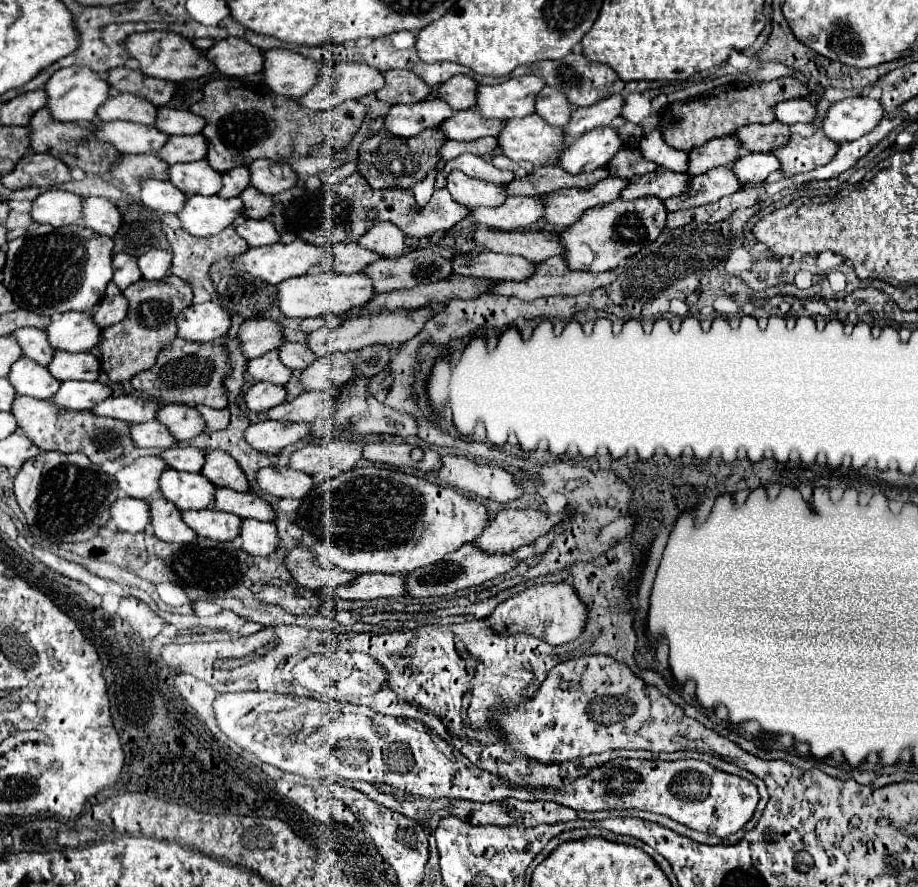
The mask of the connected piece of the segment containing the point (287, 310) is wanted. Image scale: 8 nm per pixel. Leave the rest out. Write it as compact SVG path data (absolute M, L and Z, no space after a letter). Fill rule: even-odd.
M314 271L306 273L302 277L286 279L278 285L278 307L284 317L318 317L326 313L342 315L350 309L364 307L372 297L376 295L372 279L366 273L352 273L352 275L340 275L336 271Z

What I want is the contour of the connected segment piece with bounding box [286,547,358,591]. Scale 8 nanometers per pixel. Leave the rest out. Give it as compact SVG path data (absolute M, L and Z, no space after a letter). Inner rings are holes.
M296 547L286 557L286 567L290 569L292 577L298 581L298 585L306 589L336 589L340 585L346 585L358 577L358 573L342 571L334 565L318 565L314 555L306 551L304 547Z

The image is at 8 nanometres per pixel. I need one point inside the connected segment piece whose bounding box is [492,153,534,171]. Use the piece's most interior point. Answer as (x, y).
(501, 161)

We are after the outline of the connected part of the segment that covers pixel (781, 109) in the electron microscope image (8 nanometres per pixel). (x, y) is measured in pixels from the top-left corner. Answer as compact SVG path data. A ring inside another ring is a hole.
M790 99L778 103L774 109L774 115L778 115L778 121L782 123L812 123L816 117L816 107L806 99Z

